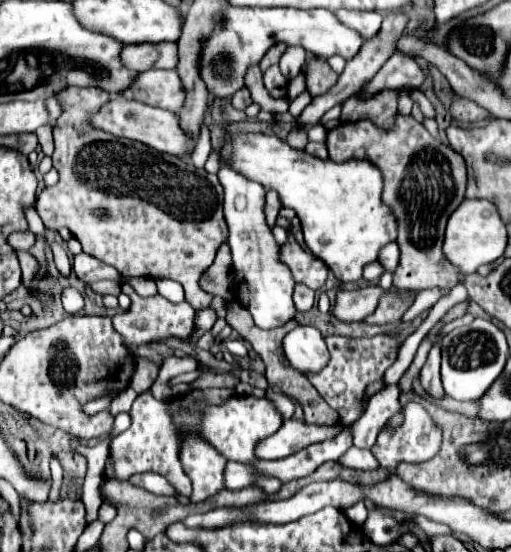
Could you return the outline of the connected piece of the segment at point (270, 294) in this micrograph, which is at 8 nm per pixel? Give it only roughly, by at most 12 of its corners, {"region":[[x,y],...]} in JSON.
{"region":[[217,176],[241,304],[257,326],[295,316],[295,282],[265,222],[265,188]]}

